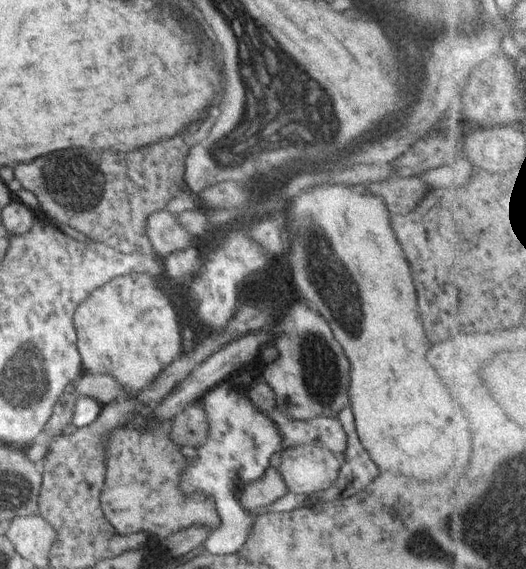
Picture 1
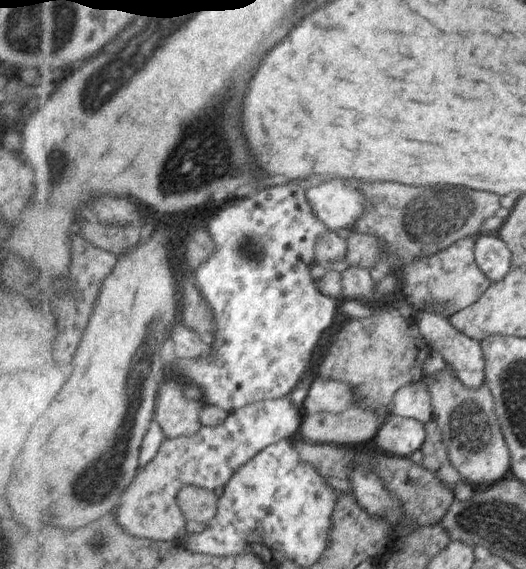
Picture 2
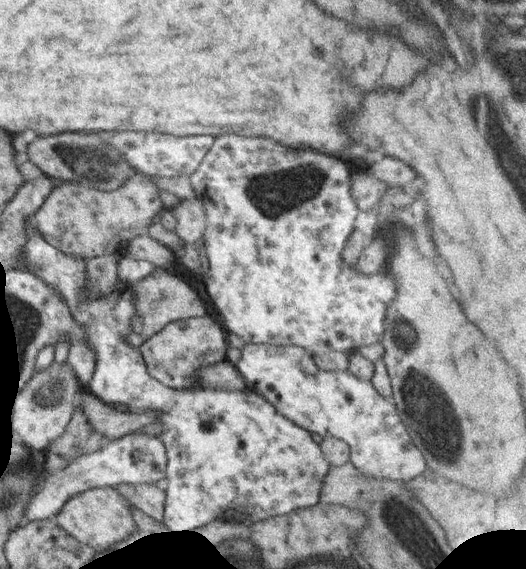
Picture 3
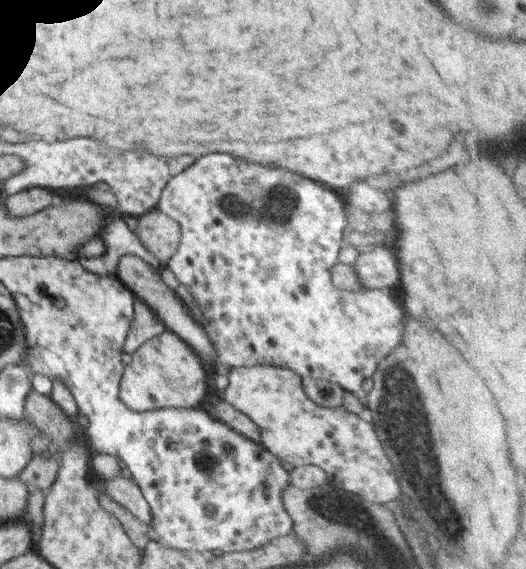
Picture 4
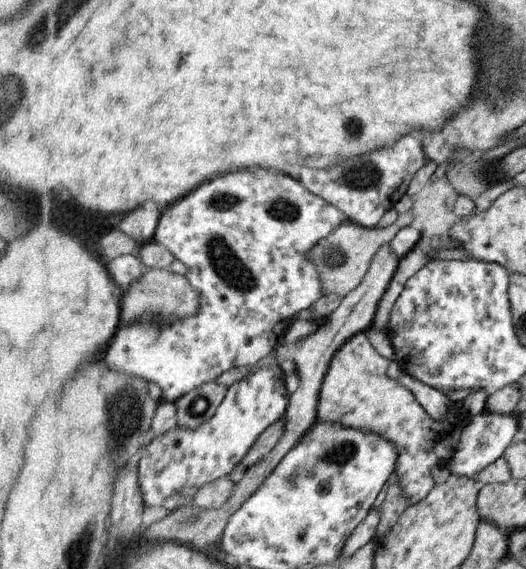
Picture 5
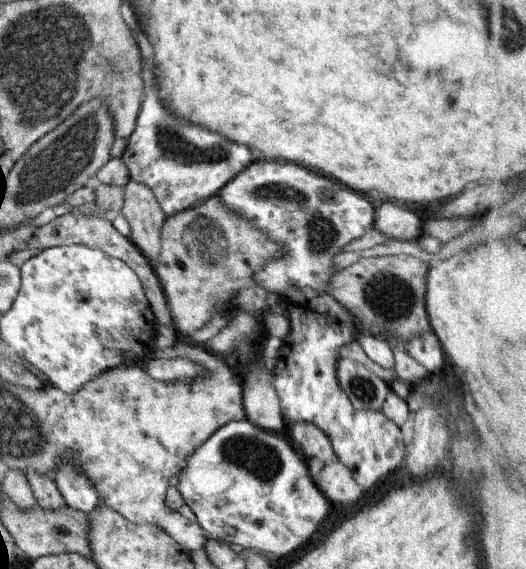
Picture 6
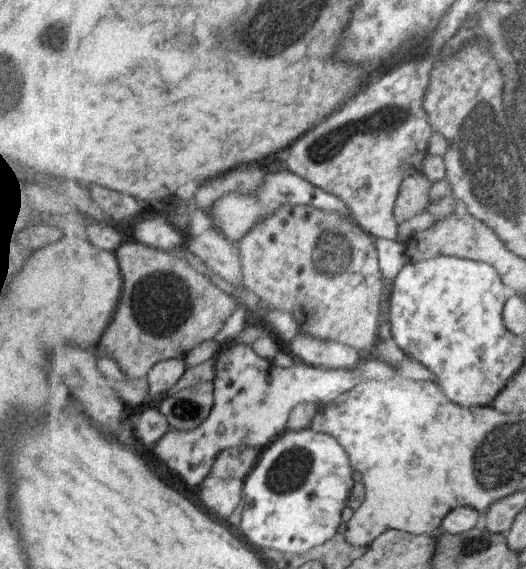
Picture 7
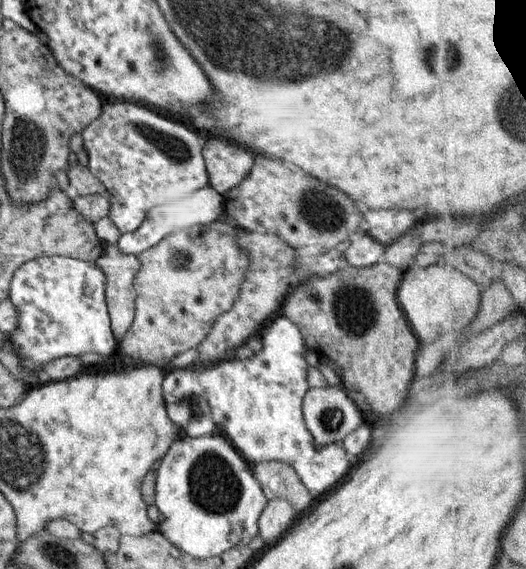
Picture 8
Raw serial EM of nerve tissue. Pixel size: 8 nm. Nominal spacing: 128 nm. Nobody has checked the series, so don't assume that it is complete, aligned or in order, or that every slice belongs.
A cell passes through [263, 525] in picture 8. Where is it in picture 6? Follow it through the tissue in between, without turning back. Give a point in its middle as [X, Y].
[337, 483]

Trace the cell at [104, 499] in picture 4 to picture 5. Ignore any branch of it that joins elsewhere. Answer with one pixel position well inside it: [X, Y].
[394, 505]

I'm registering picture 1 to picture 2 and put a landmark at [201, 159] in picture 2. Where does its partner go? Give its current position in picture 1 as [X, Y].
[300, 135]

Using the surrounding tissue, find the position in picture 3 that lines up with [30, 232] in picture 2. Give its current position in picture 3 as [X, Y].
[496, 175]

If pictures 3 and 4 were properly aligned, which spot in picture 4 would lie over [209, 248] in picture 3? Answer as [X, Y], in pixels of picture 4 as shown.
[187, 269]

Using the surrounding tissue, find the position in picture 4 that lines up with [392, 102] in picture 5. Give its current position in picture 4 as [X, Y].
[119, 90]

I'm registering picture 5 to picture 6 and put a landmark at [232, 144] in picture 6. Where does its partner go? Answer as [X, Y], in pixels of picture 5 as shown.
[301, 155]

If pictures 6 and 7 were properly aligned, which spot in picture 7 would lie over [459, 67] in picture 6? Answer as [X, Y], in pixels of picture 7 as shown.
[107, 61]

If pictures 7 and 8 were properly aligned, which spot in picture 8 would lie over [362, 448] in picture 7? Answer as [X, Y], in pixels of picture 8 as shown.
[137, 450]

